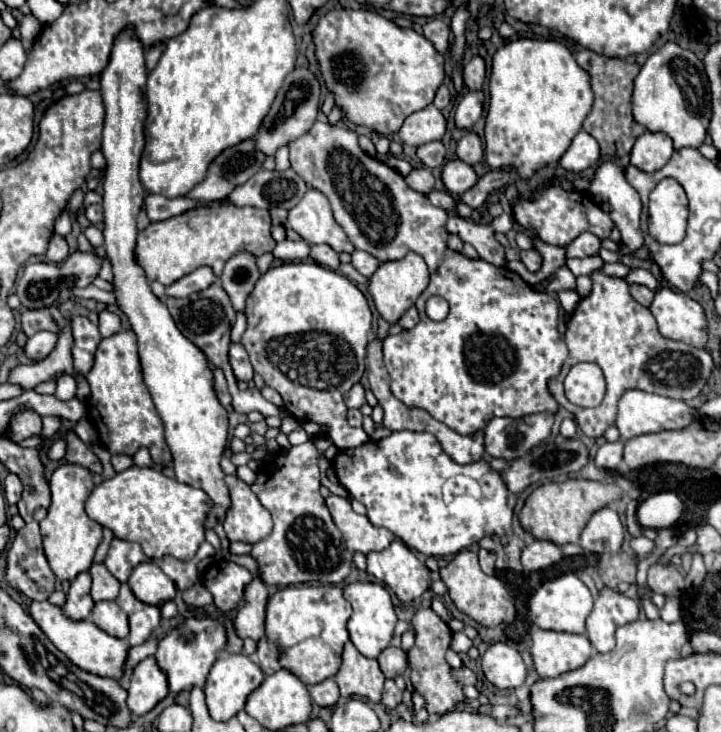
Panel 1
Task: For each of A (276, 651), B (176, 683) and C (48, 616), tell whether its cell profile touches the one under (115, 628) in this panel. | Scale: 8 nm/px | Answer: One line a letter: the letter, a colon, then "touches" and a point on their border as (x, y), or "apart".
A: apart
B: apart
C: touches (104, 630)

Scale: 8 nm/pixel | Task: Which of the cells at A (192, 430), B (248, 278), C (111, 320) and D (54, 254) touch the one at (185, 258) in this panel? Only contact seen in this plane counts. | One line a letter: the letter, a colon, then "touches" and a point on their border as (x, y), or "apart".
A: touches (138, 262)
B: touches (233, 256)
C: apart
D: apart

